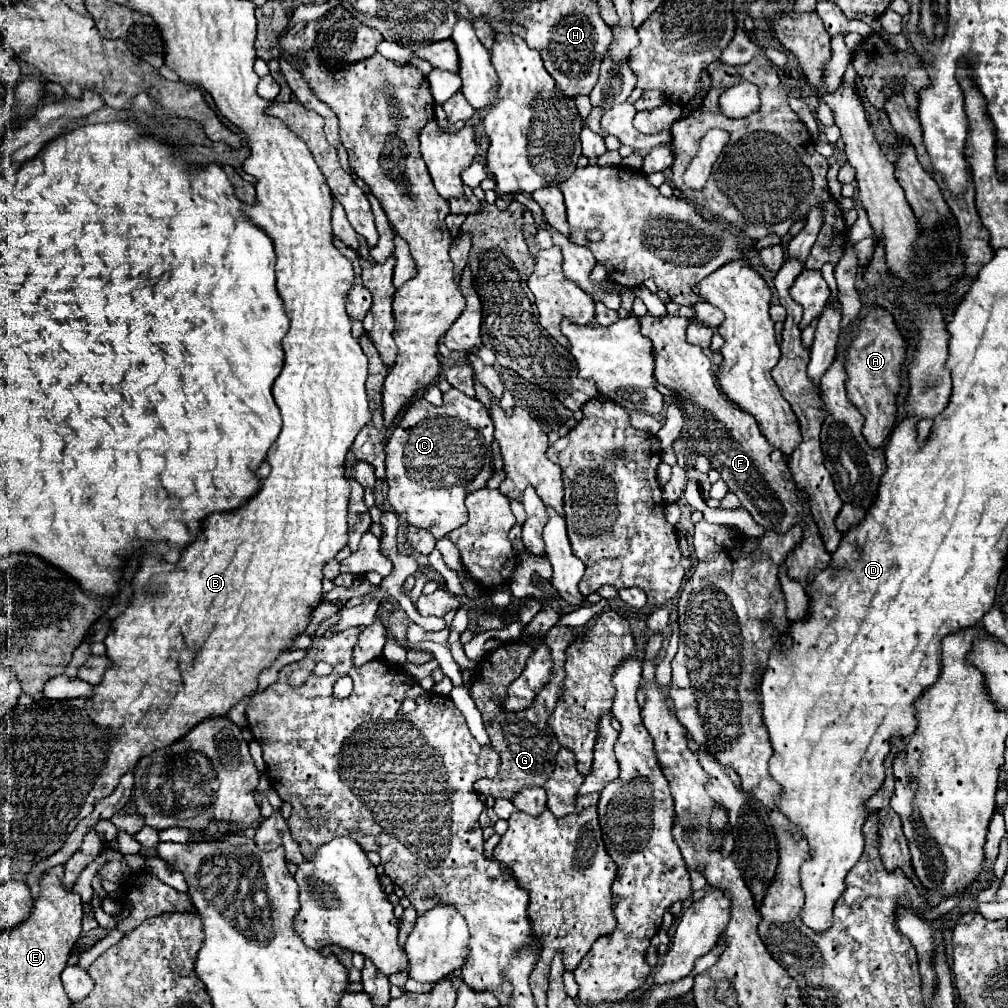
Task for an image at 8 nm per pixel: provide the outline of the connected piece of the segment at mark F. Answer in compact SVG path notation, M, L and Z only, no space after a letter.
M647 314L643 316L641 324L643 336L647 336L653 344L655 380L669 390L679 390L673 396L675 406L679 406L685 418L685 436L689 446L697 454L707 456L711 466L719 470L721 478L729 486L729 492L739 498L741 506L759 526L775 532L785 532L791 524L803 524L803 542L793 552L793 556L785 560L785 566L791 580L801 584L813 582L813 578L829 566L831 554L825 550L819 528L811 516L809 498L805 492L797 490L791 472L787 472L787 460L783 452L767 442L751 414L735 408L735 404L731 404L731 400L725 396L709 356L705 356L699 346L689 344L685 338L685 330L689 326L687 318L669 314L663 318L653 318Z

